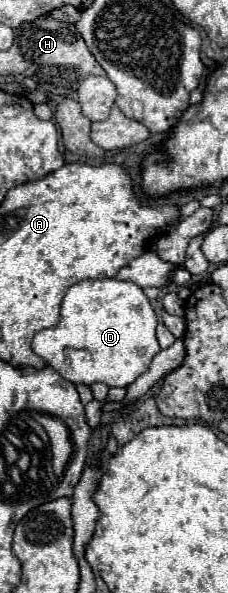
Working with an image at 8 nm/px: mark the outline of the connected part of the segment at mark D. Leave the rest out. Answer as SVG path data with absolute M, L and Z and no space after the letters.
M103 278L103 280L83 280L75 286L71 286L61 302L61 320L55 328L41 330L33 338L33 352L41 356L55 372L61 374L61 378L73 382L73 384L95 384L103 382L107 386L129 386L137 376L141 376L147 368L153 356L161 350L155 338L155 326L157 318L155 312L143 294L143 290L133 282L119 282L115 278Z

